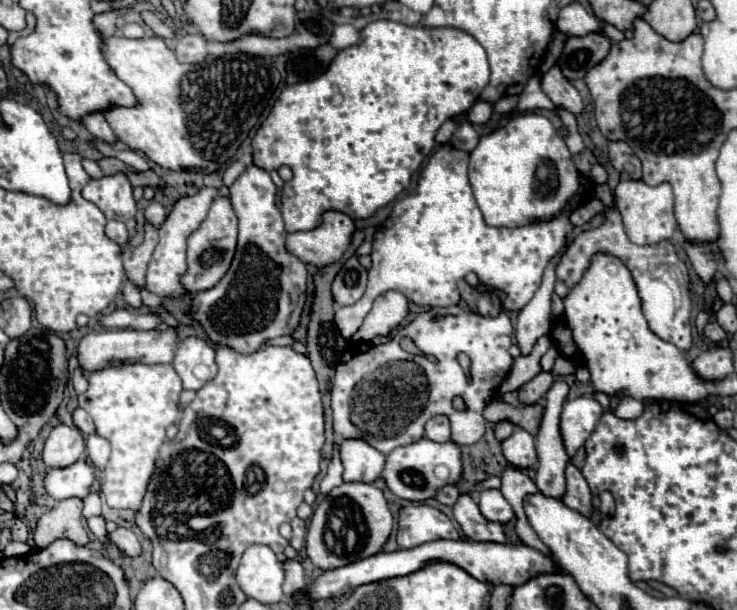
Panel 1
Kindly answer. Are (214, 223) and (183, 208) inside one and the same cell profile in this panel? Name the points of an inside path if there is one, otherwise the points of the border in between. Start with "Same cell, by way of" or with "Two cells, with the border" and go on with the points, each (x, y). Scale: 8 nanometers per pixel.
Two cells, with the border (191, 294), (181, 282), (182, 277), (188, 270), (186, 259), (187, 240), (195, 230), (201, 227), (209, 213), (210, 203), (220, 193)

